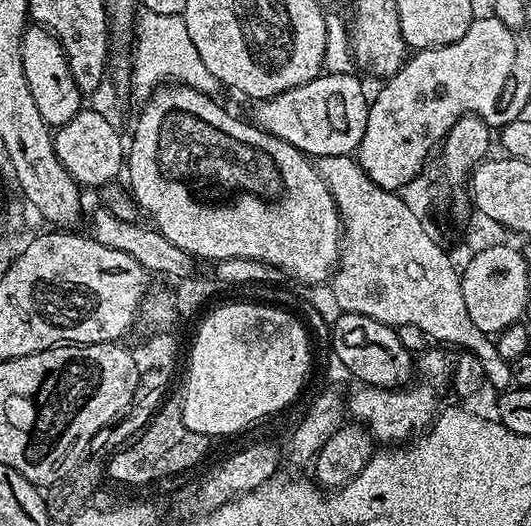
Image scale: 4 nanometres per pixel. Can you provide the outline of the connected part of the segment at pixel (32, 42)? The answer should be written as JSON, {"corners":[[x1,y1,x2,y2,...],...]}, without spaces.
{"corners":[[28,27,24,30,22,47,22,71,26,71,26,83,30,83,30,95,34,95,34,104,42,114,42,119,49,127,59,127,70,123,74,115,82,108,82,94,70,75,70,67,66,63,66,55,58,43,58,39,43,27]]}

